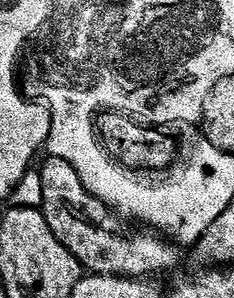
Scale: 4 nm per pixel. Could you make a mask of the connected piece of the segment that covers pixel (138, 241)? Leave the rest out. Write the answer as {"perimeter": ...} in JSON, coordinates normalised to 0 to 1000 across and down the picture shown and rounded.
{"perimeter":[[[205,530],[188,550],[188,685],[179,681],[179,708],[205,732],[214,772],[231,772],[231,785],[282,826],[282,839],[299,839],[299,852],[316,852],[329,879],[380,916],[436,926],[667,933],[650,926],[684,926],[697,913],[735,913],[769,886],[774,836],[731,802],[650,772],[568,772],[538,758],[517,728],[453,695],[432,671],[402,664],[402,651],[385,651],[385,638],[368,638],[350,597],[333,597],[316,557],[299,557],[299,544],[278,537]]]}

